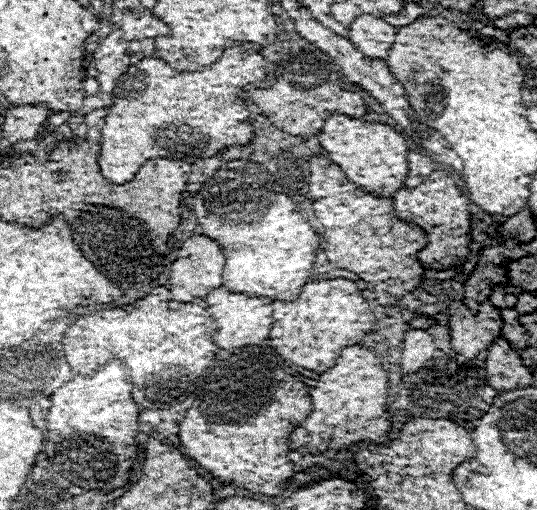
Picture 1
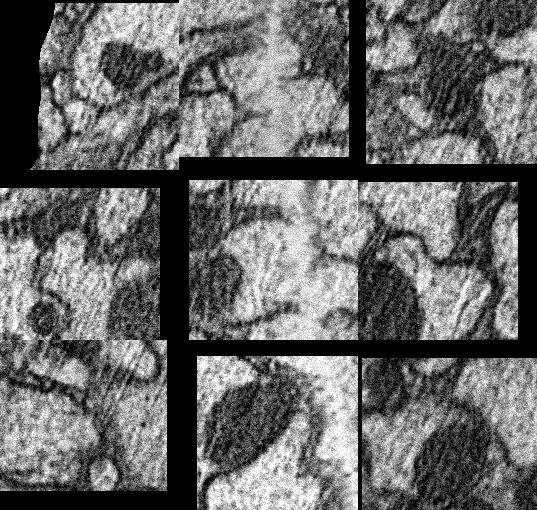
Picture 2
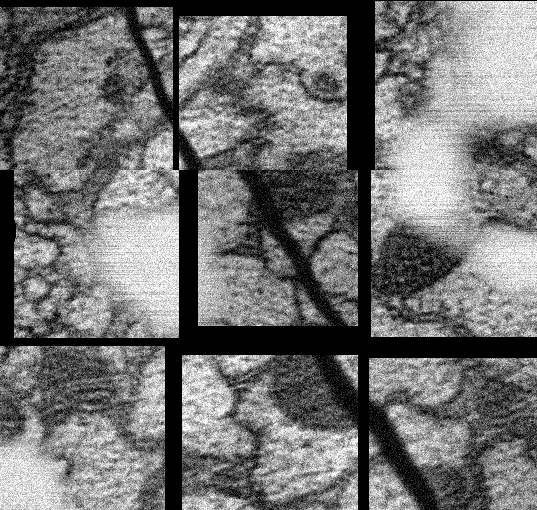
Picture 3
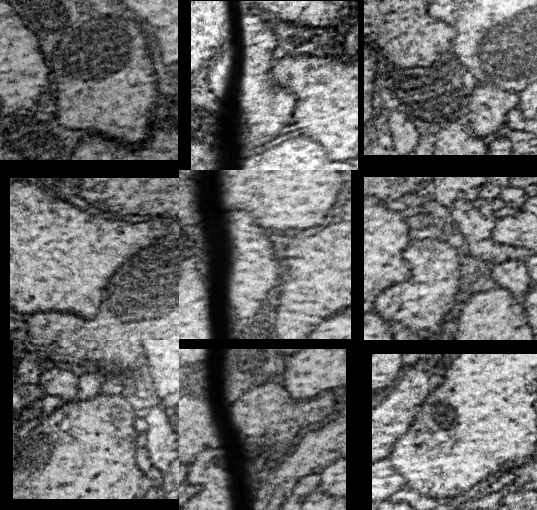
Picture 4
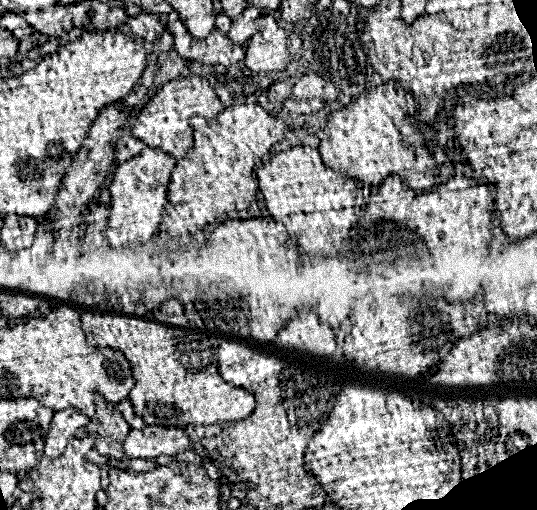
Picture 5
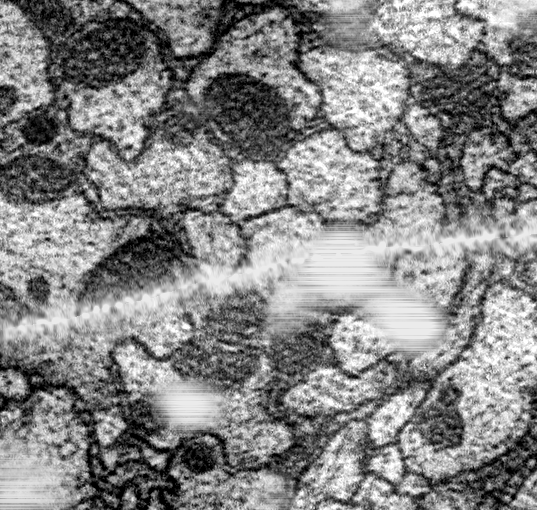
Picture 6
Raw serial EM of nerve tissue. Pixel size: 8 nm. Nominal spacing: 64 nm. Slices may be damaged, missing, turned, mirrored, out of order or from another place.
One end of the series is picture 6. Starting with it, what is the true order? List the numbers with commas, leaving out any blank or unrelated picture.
6, 2, 5, 3, 4, 1

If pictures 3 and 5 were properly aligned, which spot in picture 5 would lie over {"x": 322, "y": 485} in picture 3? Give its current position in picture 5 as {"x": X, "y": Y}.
{"x": 485, "y": 238}

